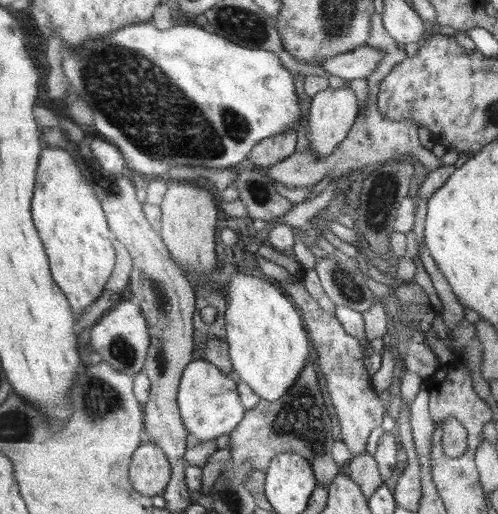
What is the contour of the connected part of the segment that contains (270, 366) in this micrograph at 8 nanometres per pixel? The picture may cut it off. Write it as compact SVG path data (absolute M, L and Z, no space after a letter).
M236 272L226 296L226 341L233 370L259 399L276 402L286 394L307 364L308 330L299 310L268 278Z

